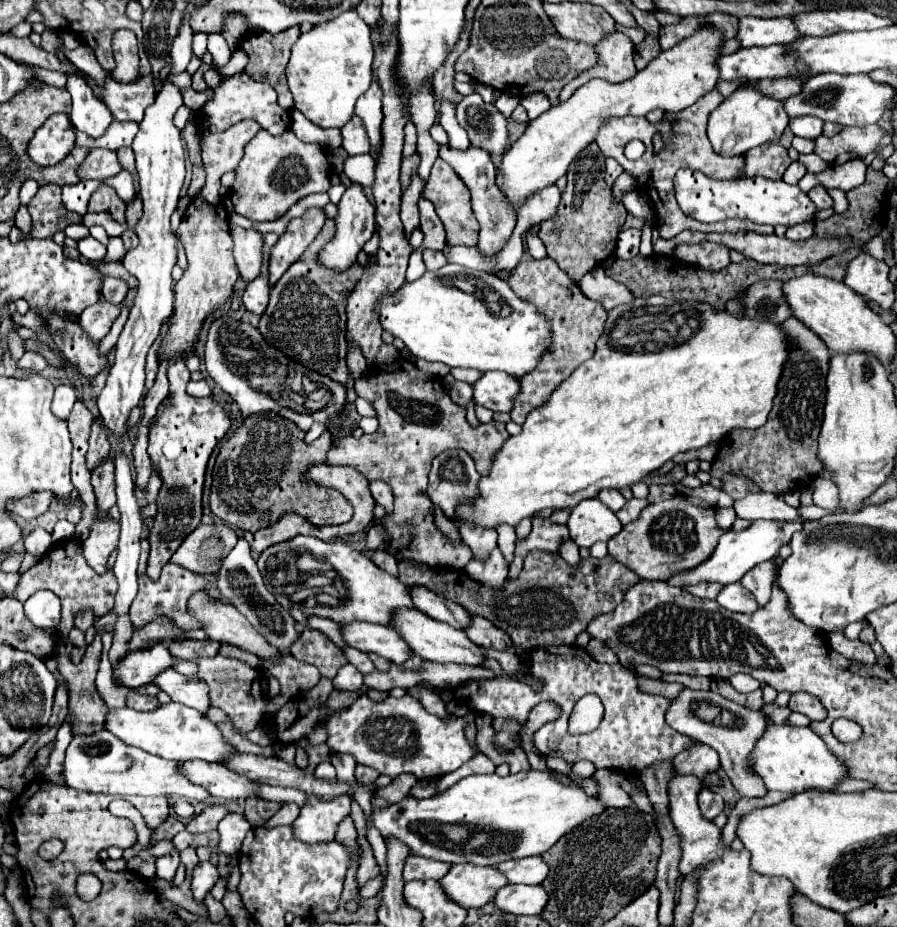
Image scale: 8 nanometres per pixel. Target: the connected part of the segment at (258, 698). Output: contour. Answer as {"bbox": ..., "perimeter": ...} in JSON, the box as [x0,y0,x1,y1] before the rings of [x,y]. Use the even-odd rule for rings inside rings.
{"bbox":[198,656,268,734],"perimeter":[[[214,656],[214,658],[200,658],[198,660],[200,672],[198,676],[210,686],[210,696],[212,696],[212,706],[224,708],[224,712],[230,716],[234,726],[248,734],[254,730],[258,724],[264,722],[268,698],[262,694],[260,686],[260,672],[252,670],[248,664],[236,660],[236,658],[224,658],[224,656]]]}

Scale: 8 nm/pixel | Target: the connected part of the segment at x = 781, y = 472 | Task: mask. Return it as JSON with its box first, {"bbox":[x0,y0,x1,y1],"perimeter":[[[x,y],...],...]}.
{"bbox":[710,318,830,496],"perimeter":[[[790,318],[782,324],[782,328],[790,336],[792,346],[768,422],[756,430],[730,432],[720,442],[710,468],[710,476],[714,478],[738,474],[754,482],[762,492],[772,492],[776,496],[808,488],[822,470],[822,464],[816,460],[816,448],[824,416],[826,374],[830,362],[830,350],[826,344],[812,330],[808,330],[808,326],[800,324],[800,320]]]}

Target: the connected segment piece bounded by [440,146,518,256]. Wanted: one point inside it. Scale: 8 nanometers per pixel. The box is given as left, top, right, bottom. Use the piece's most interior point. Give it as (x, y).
(497, 218)

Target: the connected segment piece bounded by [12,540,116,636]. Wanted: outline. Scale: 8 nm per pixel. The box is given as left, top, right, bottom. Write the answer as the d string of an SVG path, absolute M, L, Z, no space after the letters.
M62 540L62 542L56 542L52 550L36 562L34 568L30 568L26 574L20 576L20 582L12 592L12 598L24 602L24 596L32 596L40 588L54 592L62 600L62 622L58 626L58 632L66 636L74 628L74 616L78 612L92 610L96 616L104 616L112 610L114 594L116 594L116 578L112 572L98 576L86 564L82 556L82 546L78 540Z

